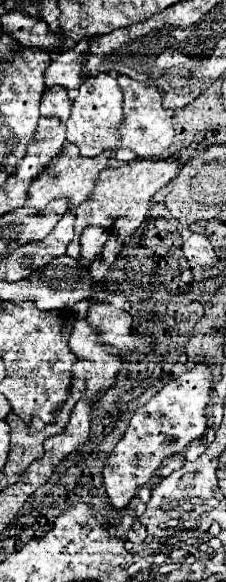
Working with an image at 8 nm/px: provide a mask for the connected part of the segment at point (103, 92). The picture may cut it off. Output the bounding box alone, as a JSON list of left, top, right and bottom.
[68,74,122,156]

